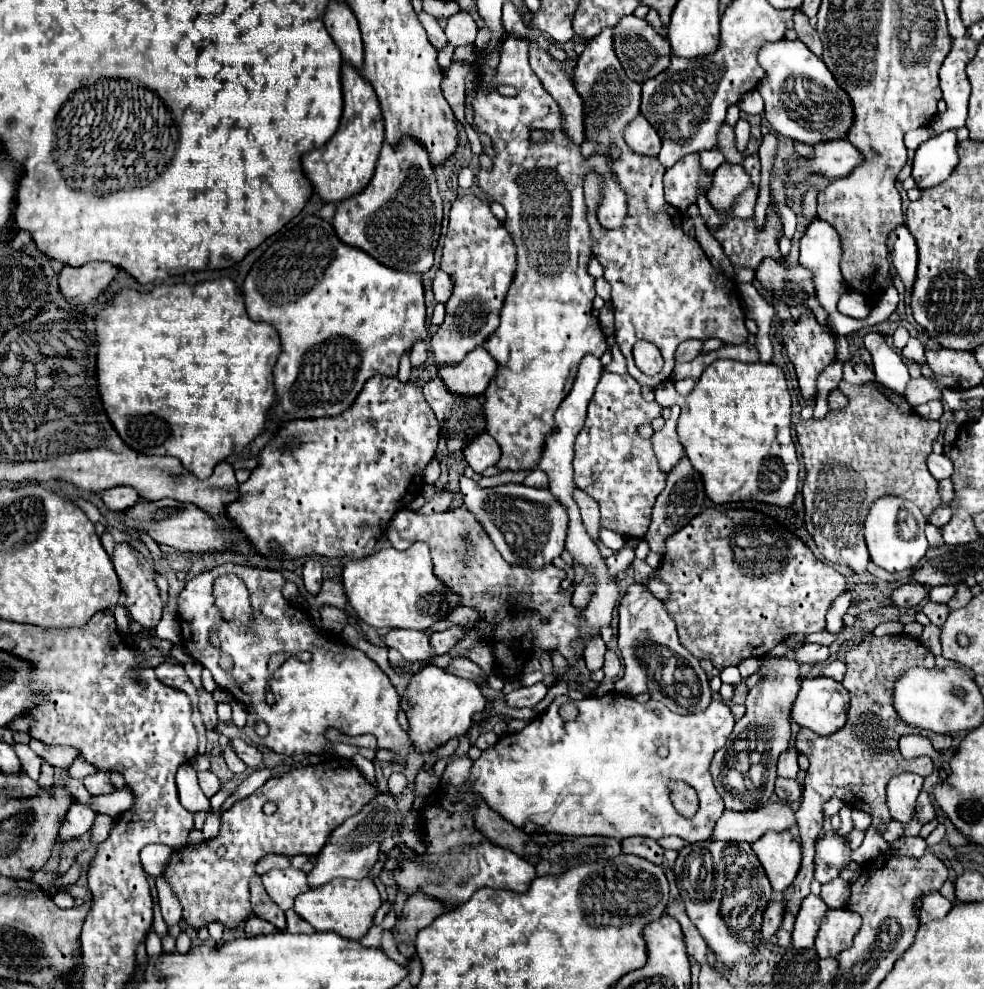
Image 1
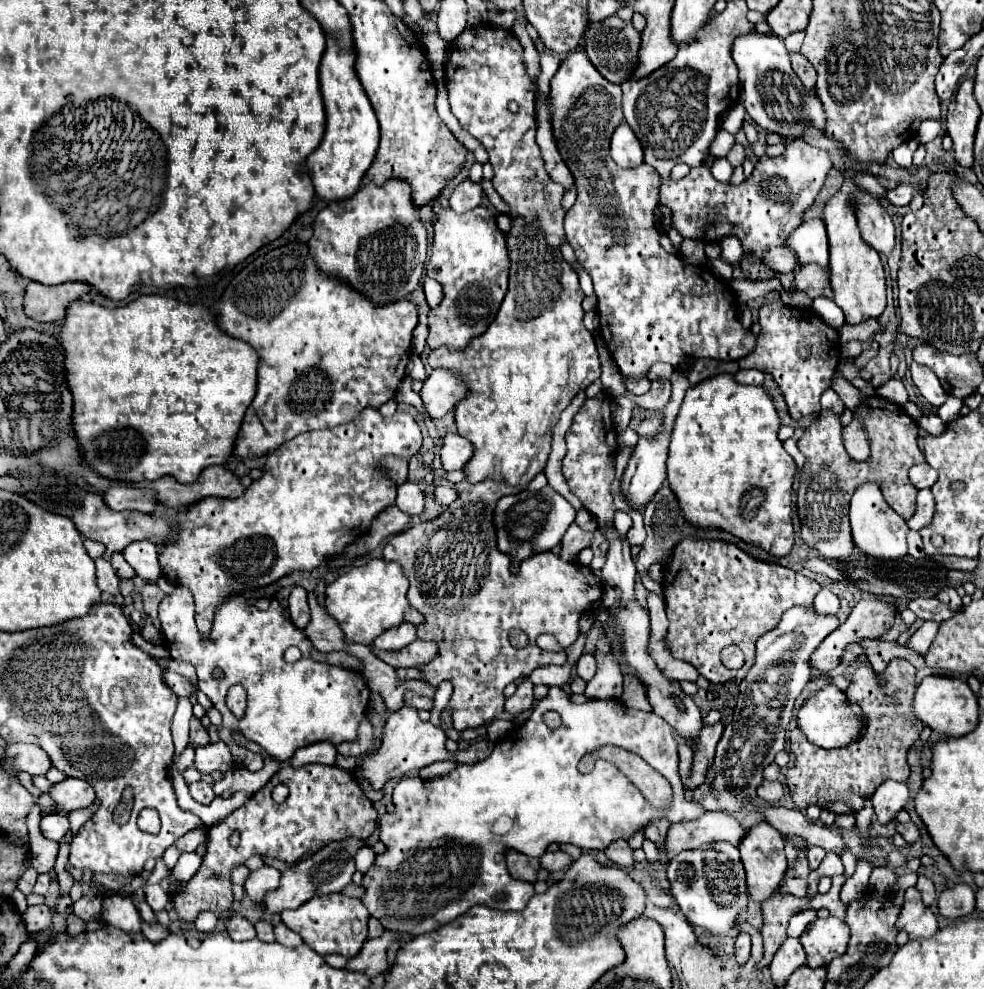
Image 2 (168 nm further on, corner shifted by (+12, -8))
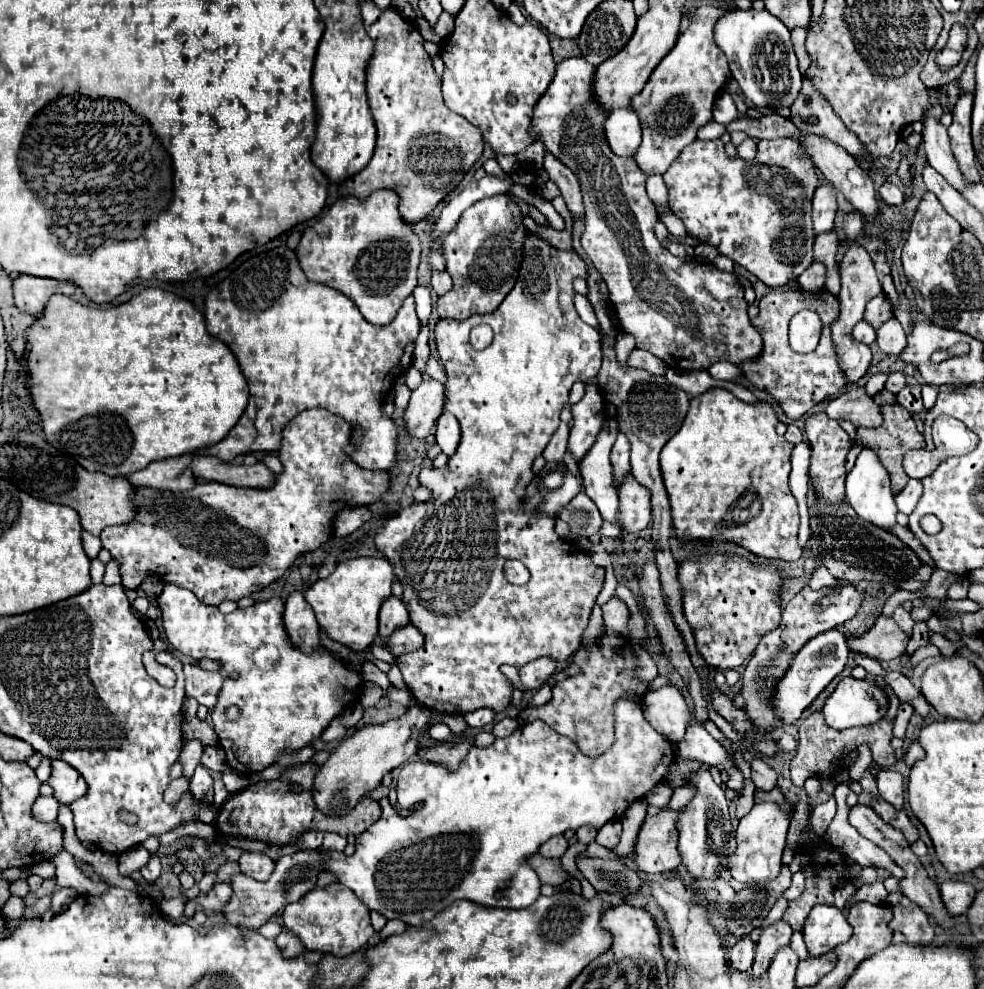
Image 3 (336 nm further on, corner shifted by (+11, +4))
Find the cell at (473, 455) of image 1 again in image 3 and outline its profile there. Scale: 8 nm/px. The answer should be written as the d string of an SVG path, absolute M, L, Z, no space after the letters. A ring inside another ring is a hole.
M442 412L442 416L436 422L436 444L442 448L442 452L446 456L454 454L458 442L460 442L460 424L456 420L456 416L452 416L450 412Z

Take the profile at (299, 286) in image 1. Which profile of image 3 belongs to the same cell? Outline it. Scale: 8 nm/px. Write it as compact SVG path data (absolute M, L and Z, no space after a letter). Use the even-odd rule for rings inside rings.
M286 246L274 248L270 252L258 254L242 262L226 280L222 280L208 296L204 310L206 330L210 336L218 338L234 352L244 378L250 386L254 386L254 394L238 420L238 424L228 432L222 442L214 446L182 454L178 458L166 458L150 462L144 470L138 470L128 476L132 486L150 486L156 490L190 490L196 486L196 478L190 470L194 456L216 456L222 462L232 462L236 456L246 452L278 452L282 442L282 428L302 410L308 408L326 408L338 416L342 416L352 426L350 444L356 446L350 456L364 470L390 470L396 466L396 426L392 418L382 412L382 404L386 402L390 390L398 376L402 376L412 364L414 340L420 332L420 320L416 316L414 296L408 296L400 306L396 318L388 326L370 326L360 314L360 310L336 290L328 286L310 282L306 274L302 274L298 266L298 258ZM260 396L260 404L256 400ZM256 404L256 406L254 406ZM256 420L256 422L254 422ZM256 426L256 428L254 428ZM354 432L360 432L362 438L356 442Z

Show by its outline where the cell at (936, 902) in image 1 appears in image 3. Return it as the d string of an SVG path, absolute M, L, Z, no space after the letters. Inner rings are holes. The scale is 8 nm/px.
M906 896L892 906L892 920L890 928L898 930L906 936L906 942L910 944L928 944L934 938L934 926L930 918L924 914L924 910L910 902Z

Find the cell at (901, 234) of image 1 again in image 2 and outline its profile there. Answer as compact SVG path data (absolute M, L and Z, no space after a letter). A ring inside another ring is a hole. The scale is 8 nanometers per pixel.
M861 194L855 206L863 240L873 246L879 254L891 256L895 250L895 228L891 216L871 194Z

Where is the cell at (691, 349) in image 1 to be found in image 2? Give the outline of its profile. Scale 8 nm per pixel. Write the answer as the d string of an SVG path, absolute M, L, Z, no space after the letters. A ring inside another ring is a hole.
M657 362L657 364L653 364L653 366L649 368L649 374L647 374L647 378L649 378L649 380L669 380L673 372L675 372L675 368L673 368L671 364Z

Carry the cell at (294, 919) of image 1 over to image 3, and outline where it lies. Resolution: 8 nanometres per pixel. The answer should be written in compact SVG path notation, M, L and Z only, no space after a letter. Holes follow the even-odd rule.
M286 930L276 938L276 946L280 948L282 956L288 958L288 960L304 954L304 946L302 946L300 938L294 938L294 936L292 936L290 932L286 932Z

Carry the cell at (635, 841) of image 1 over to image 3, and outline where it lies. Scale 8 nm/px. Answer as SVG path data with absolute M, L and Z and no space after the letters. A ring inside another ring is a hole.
M612 820L612 822L606 822L600 830L598 830L598 836L596 836L596 842L600 846L616 846L620 842L620 834L622 834L622 824L620 820Z

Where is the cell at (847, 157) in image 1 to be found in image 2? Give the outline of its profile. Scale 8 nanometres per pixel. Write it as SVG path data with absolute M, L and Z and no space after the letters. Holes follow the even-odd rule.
M789 140L779 158L763 156L751 178L739 186L715 180L705 164L691 168L681 180L665 178L659 186L659 204L673 212L673 224L681 234L695 232L695 236L685 238L717 242L727 234L735 234L745 250L763 258L775 272L789 272L797 266L797 258L791 250L785 250L785 238L801 224L803 212L813 204L831 168L833 160L827 150L813 148L803 140Z

